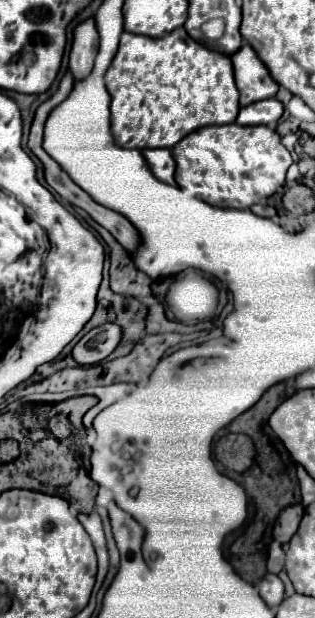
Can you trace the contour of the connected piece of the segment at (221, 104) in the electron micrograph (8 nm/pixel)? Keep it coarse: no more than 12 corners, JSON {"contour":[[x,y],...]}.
{"contour":[[183,27],[125,31],[105,73],[113,137],[173,147],[233,123],[231,59]]}

